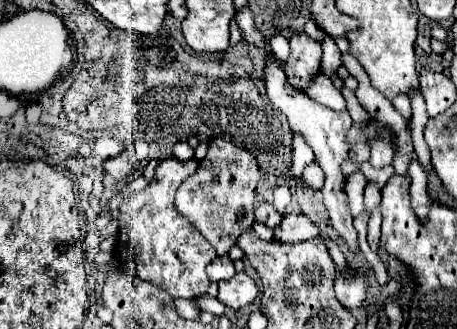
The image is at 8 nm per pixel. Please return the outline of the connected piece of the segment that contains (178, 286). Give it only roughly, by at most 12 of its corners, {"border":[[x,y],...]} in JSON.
{"border":[[162,159],[120,213],[118,263],[174,299],[210,285],[214,247],[174,209],[196,159]]}

